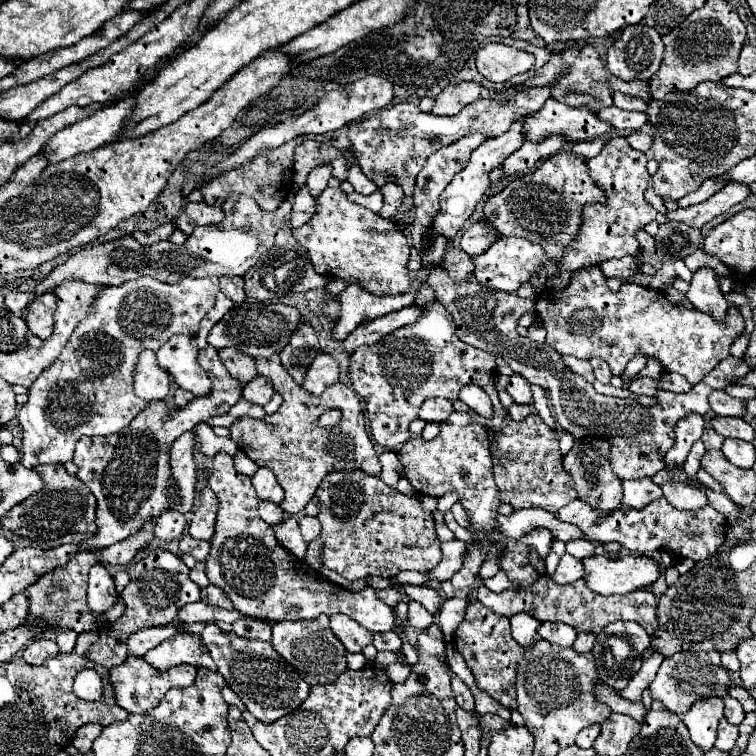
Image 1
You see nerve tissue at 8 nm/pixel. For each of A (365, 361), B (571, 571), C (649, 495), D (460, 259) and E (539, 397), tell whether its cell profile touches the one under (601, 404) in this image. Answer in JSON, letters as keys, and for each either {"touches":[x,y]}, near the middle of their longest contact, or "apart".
{"A":{"touches":[456,333]},"B":"apart","C":{"touches":[636,478]},"D":{"touches":[449,274]},"E":{"touches":[547,401]}}

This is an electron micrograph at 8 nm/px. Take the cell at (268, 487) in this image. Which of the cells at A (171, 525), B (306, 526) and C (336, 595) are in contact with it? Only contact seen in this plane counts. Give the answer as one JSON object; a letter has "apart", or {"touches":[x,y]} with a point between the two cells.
{"A":"apart","B":"apart","C":{"touches":[254,489]}}

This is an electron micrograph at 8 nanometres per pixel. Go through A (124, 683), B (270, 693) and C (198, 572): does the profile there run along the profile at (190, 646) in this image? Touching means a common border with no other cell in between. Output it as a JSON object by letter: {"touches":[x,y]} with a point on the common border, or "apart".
{"A":{"touches":[169,666]},"B":{"touches":[203,645]},"C":"apart"}

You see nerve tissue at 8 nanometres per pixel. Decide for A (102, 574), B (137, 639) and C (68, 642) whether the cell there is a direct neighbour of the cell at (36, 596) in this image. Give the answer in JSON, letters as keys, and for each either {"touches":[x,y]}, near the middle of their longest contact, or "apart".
{"A":{"touches":[86,590]},"B":"apart","C":{"touches":[71,628]}}

